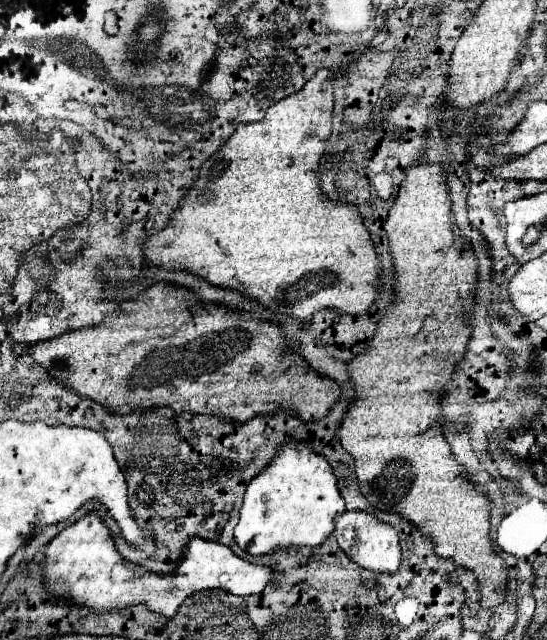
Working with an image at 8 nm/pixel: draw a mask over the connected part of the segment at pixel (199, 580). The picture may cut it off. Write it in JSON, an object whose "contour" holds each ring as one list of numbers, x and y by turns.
{"contour":[[96,512,86,514,76,524,62,530,46,546,42,574,46,580,46,592,52,598,62,598,74,606,86,606,92,612,102,614,144,604,150,612,162,614,166,618,174,618,182,602,194,592,218,588,236,596,252,596,260,594,272,576,268,566,240,560,228,546,200,538,188,542,184,558,178,562,178,570,174,570,170,578,148,574,142,570,142,566,130,566,130,562,122,562,108,528]]}

